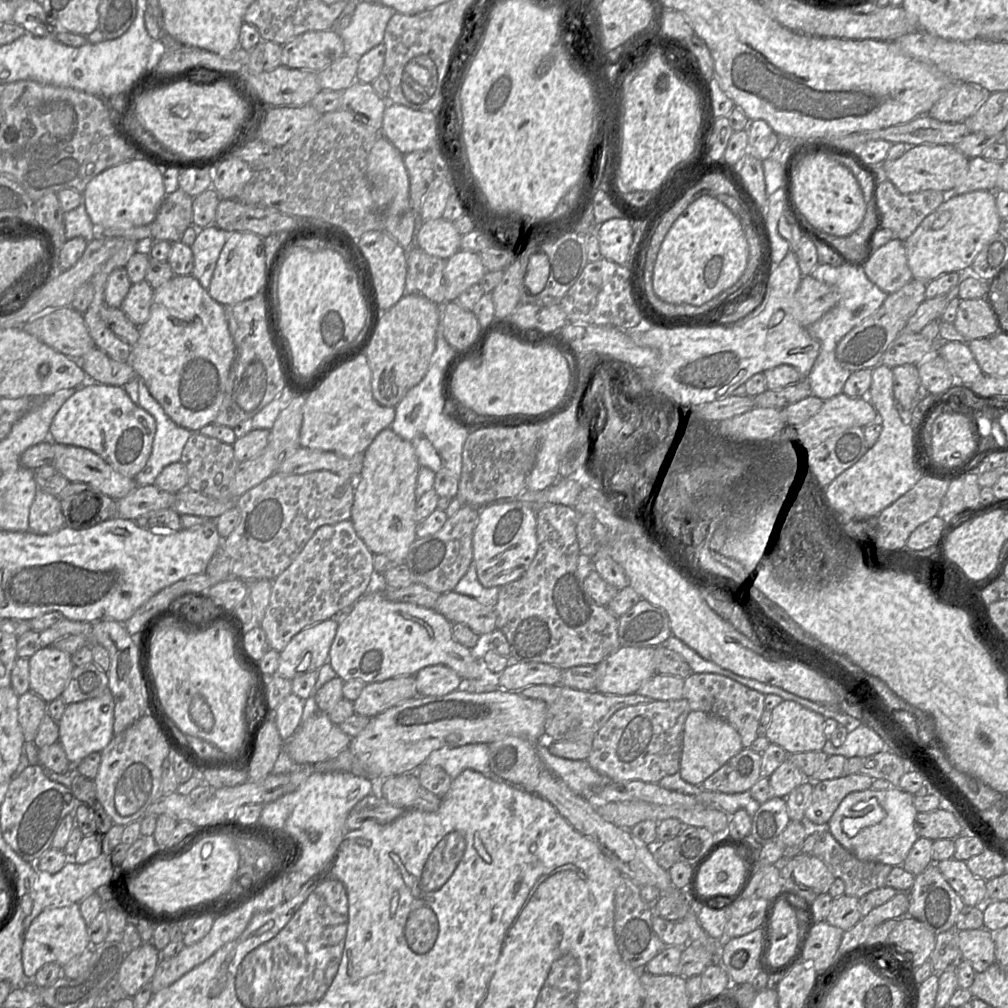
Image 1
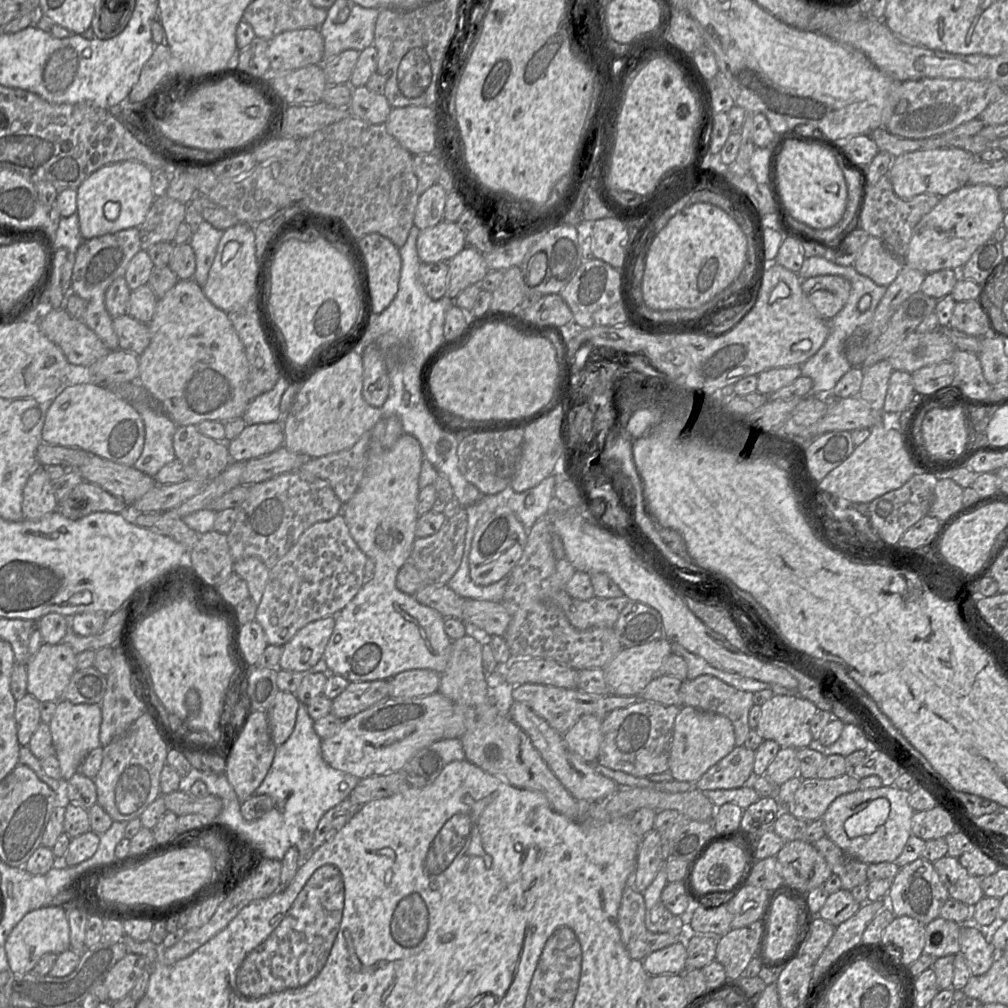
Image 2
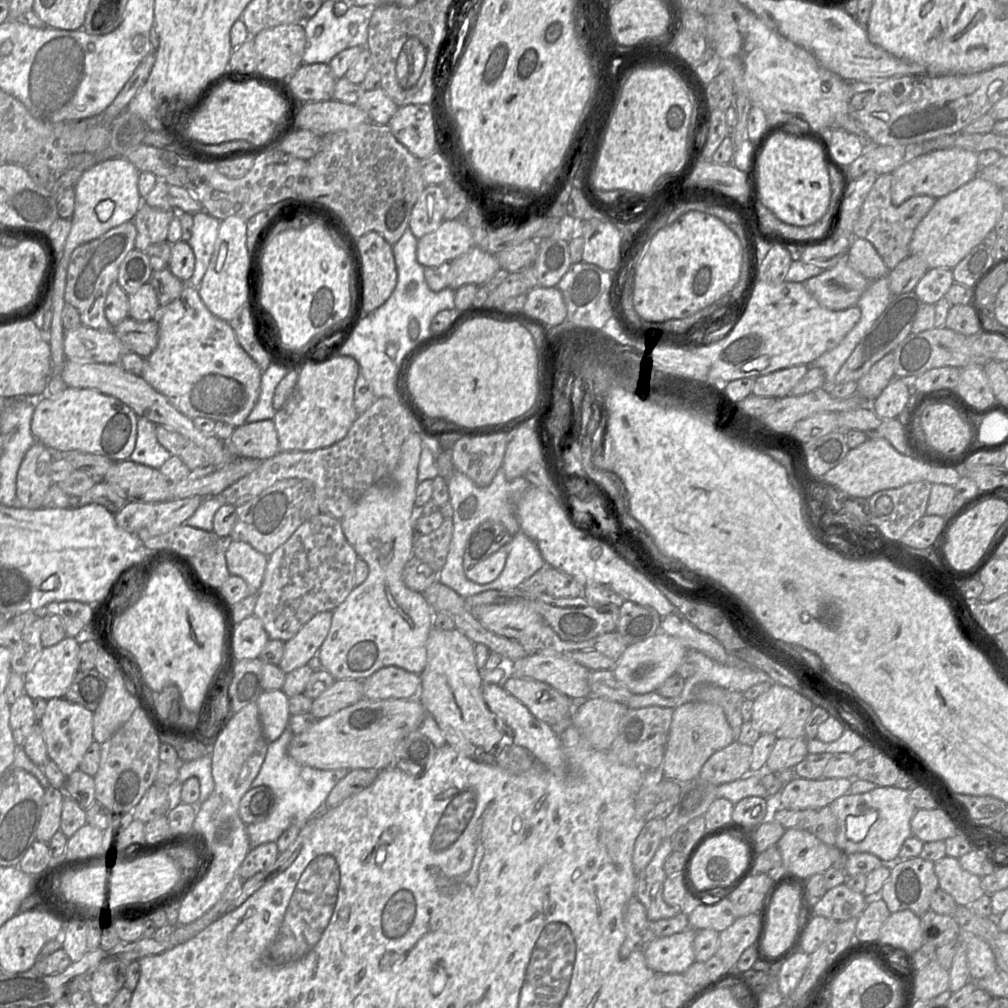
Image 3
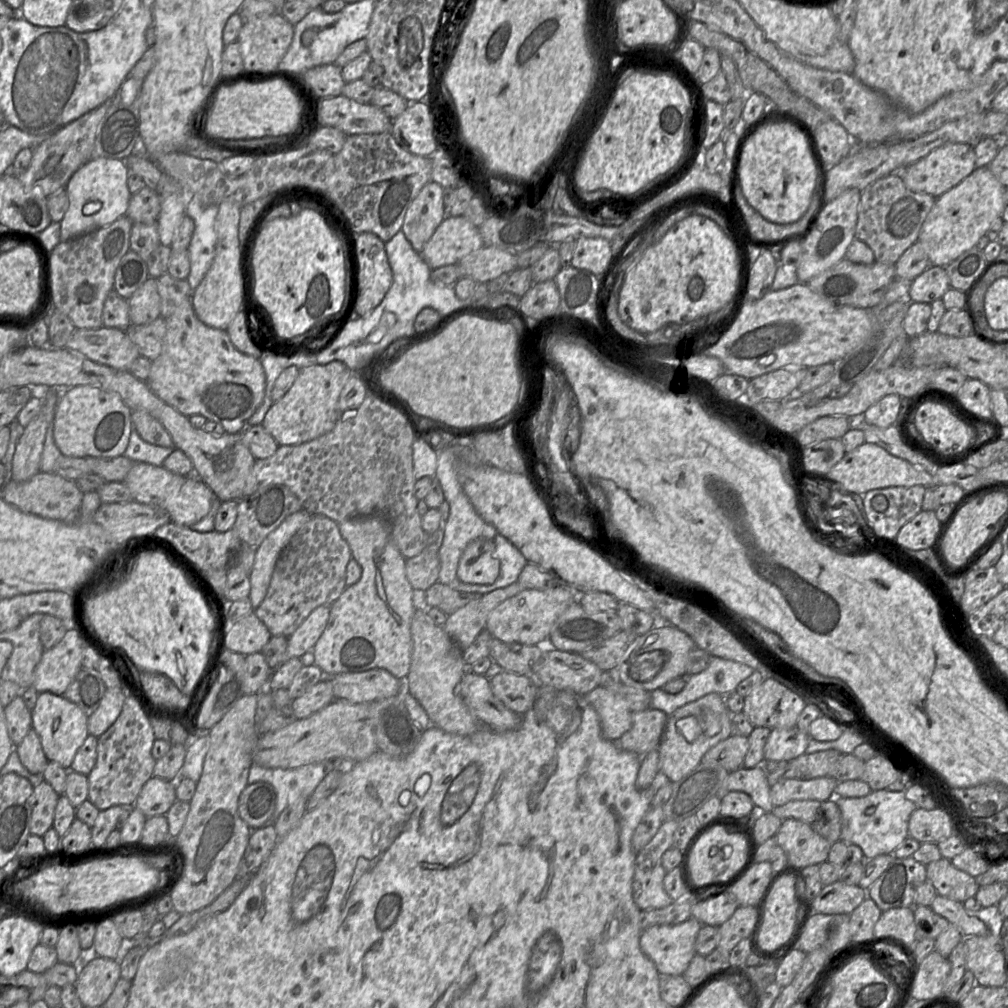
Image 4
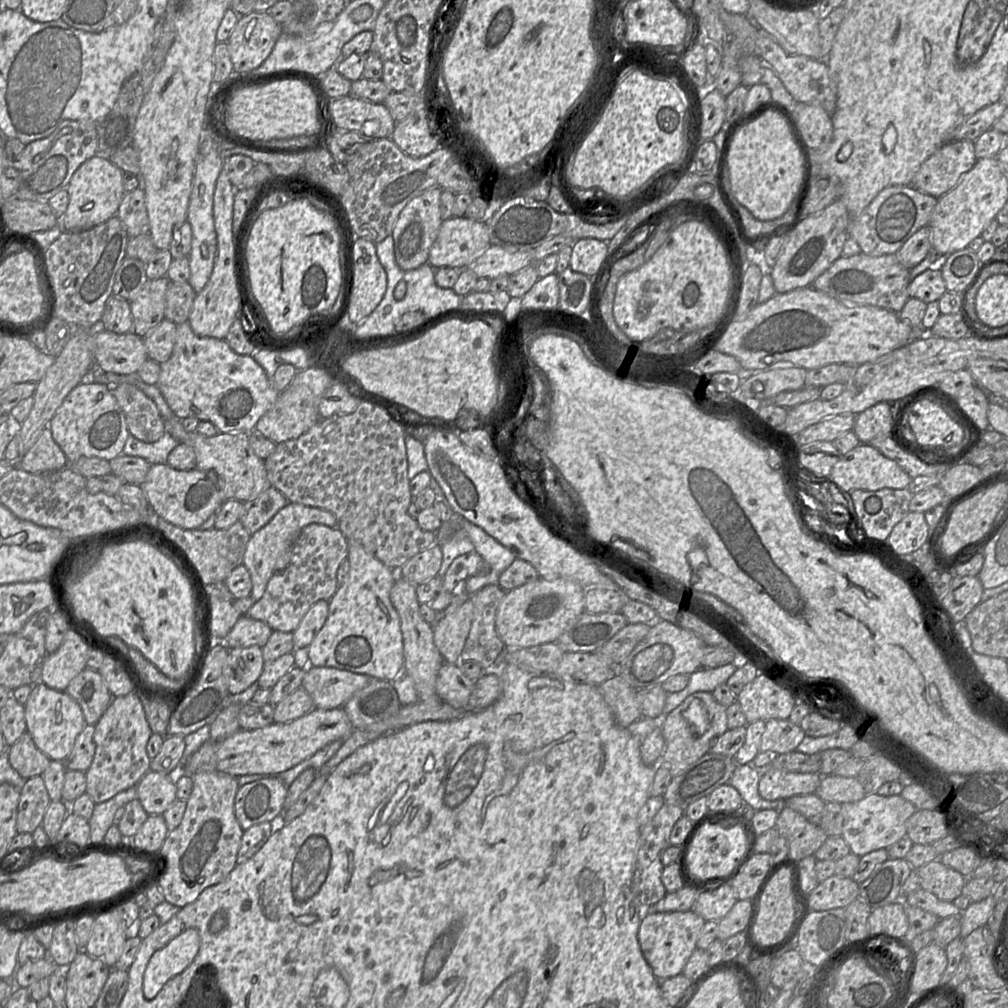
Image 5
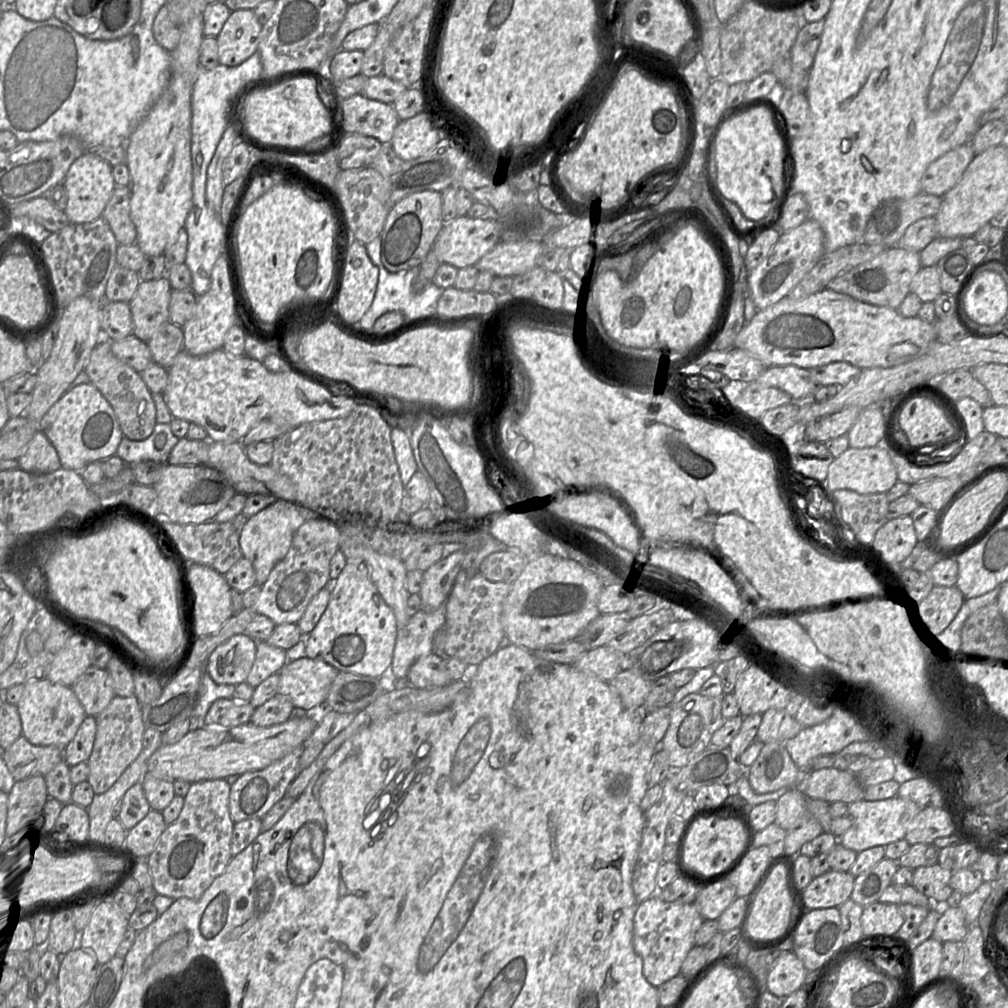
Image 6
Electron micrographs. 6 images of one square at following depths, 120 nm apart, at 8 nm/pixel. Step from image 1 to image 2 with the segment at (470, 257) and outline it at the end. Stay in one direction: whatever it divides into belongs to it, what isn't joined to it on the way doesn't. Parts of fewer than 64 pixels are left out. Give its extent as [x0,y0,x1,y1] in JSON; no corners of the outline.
[446,246,489,300]

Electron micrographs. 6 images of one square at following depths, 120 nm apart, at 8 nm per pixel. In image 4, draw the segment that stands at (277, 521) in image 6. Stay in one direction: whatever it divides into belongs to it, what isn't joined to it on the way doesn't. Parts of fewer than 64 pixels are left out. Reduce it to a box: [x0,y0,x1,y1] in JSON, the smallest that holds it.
[249,509,312,609]

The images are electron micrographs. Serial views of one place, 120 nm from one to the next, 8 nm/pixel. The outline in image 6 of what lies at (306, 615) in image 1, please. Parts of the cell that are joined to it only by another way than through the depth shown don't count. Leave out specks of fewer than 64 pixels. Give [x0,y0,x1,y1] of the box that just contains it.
[249,517,340,625]

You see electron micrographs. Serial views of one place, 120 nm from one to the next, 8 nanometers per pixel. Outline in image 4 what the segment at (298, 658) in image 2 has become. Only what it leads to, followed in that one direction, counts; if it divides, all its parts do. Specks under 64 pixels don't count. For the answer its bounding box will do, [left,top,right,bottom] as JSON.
[281,605,329,665]

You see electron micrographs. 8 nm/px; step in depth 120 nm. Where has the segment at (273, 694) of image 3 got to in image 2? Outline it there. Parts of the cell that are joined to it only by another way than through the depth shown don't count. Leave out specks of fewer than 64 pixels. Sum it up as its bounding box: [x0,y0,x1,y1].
[269,691,299,746]

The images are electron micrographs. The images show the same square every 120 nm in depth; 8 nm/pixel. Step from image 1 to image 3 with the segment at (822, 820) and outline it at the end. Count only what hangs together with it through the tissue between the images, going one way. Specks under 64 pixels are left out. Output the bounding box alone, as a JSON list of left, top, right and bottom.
[779,777,850,810]

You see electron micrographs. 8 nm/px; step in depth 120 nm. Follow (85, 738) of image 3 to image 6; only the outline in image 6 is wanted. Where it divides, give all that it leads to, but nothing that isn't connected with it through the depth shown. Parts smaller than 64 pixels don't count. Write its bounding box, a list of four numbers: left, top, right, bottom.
[16,677,87,748]

